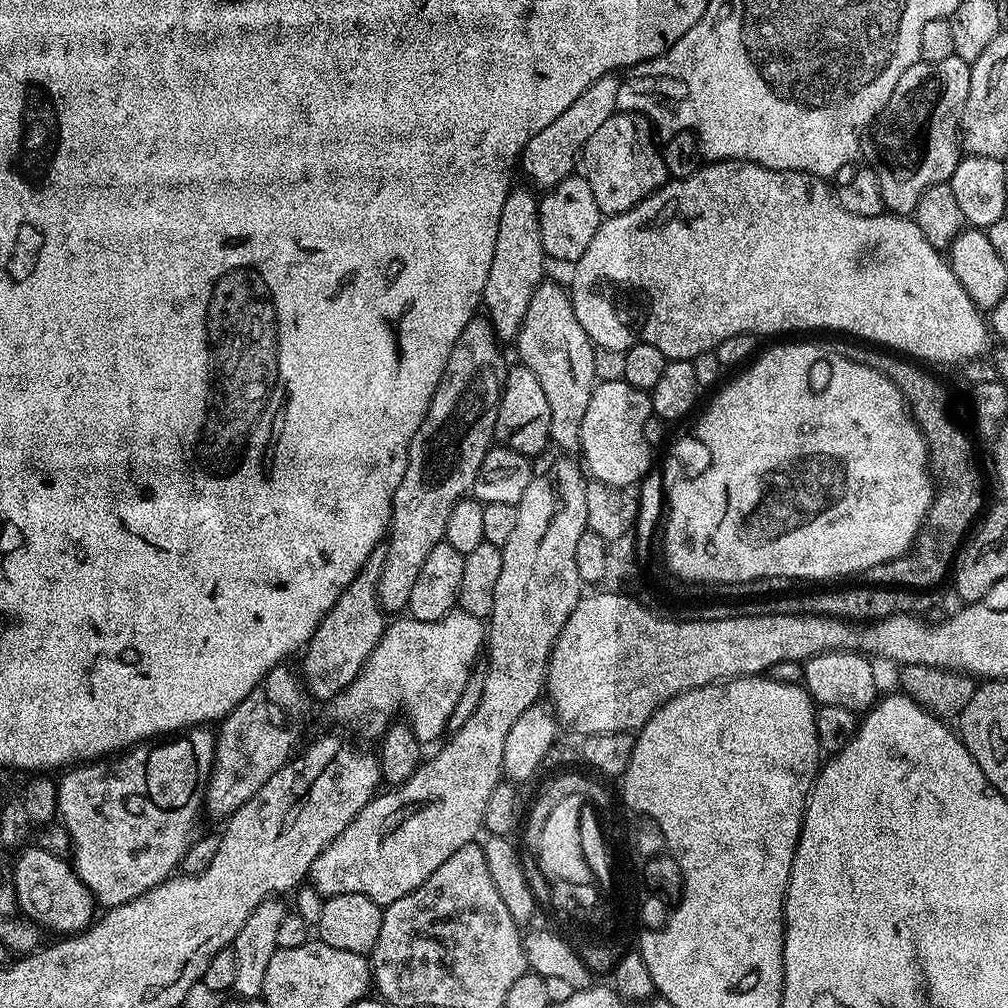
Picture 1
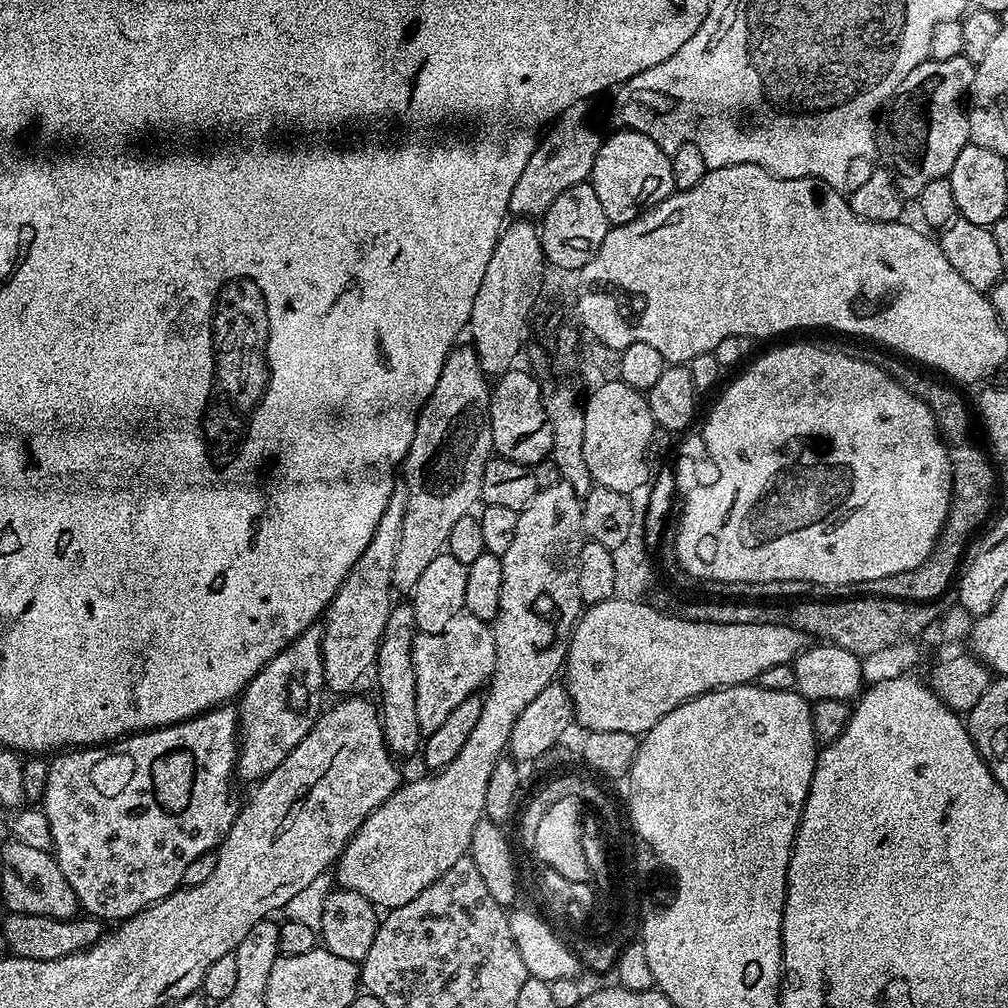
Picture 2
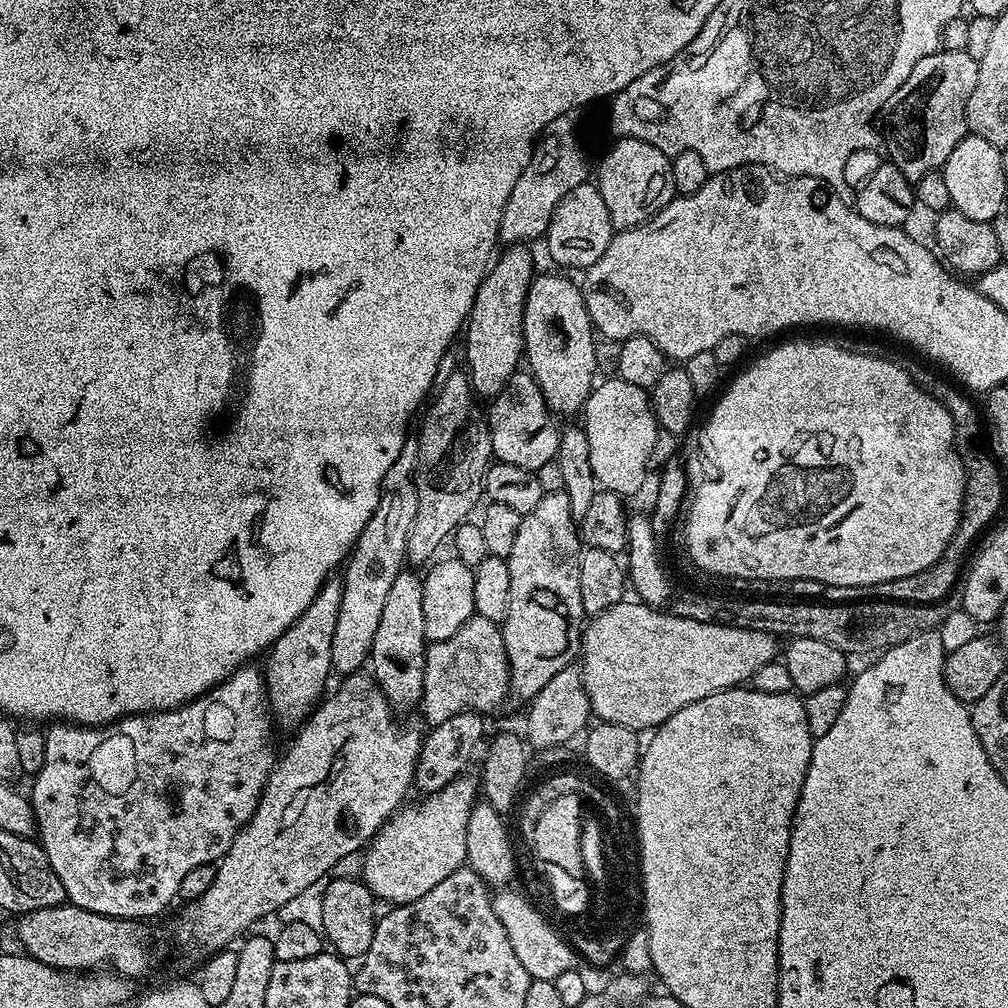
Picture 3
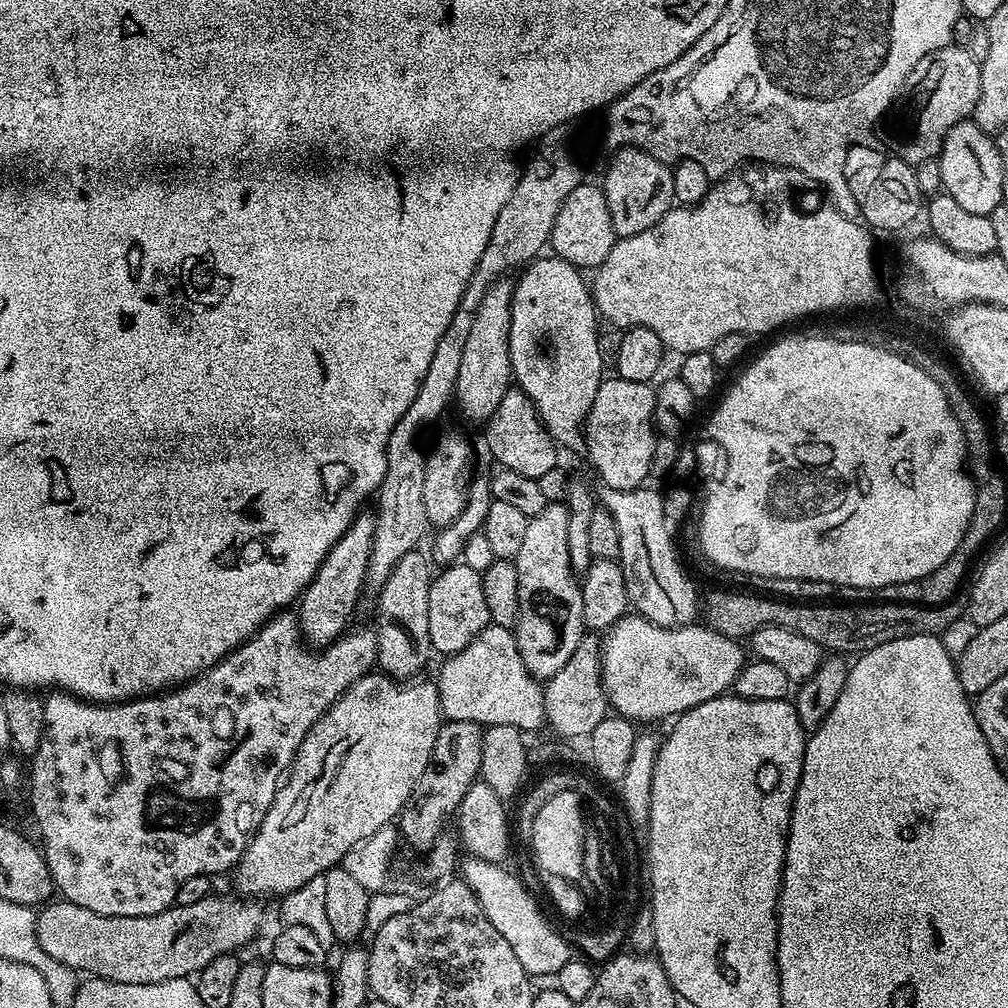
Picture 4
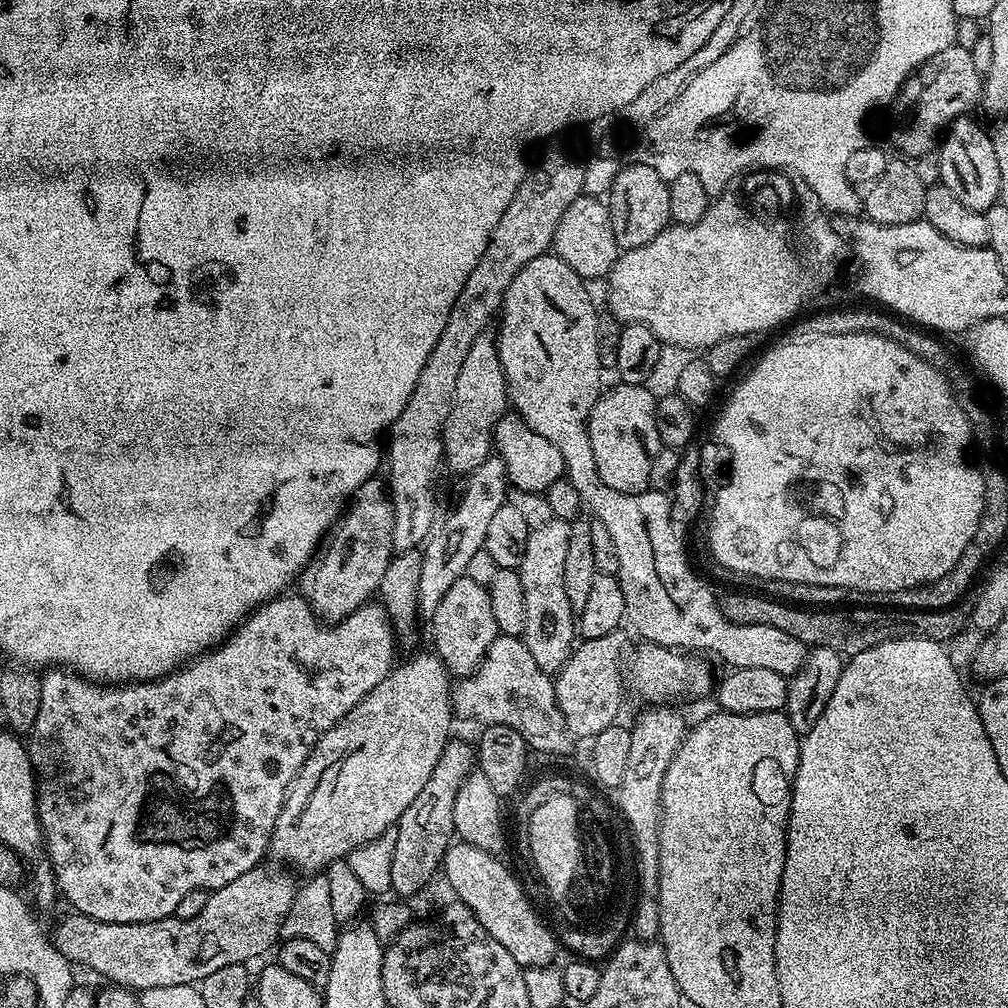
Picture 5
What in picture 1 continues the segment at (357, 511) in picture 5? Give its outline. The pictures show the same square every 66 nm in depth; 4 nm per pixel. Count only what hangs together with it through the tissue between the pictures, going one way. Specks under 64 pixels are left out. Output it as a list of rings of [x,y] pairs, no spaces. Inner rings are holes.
[[[288,666],[271,668],[234,706],[229,716],[219,721],[216,737],[216,760],[212,763],[212,773],[204,789],[204,808],[212,816],[227,818],[235,812],[270,778],[283,764],[289,763],[290,757],[297,751],[296,743],[304,732],[306,720],[306,689],[304,681],[288,669]]]

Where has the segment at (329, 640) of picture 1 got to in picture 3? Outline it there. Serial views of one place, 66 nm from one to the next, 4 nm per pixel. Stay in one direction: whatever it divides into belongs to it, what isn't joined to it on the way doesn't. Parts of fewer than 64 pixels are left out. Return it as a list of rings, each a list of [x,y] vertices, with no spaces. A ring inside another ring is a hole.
[[[408,442],[398,454],[394,466],[386,470],[378,506],[346,561],[342,575],[341,606],[332,646],[332,667],[337,673],[351,674],[365,667],[372,650],[372,639],[382,618],[382,606],[386,606],[386,598],[390,598],[390,586],[394,586],[394,578],[405,567],[408,535],[418,508],[416,483],[412,481],[414,473],[416,445]]]

